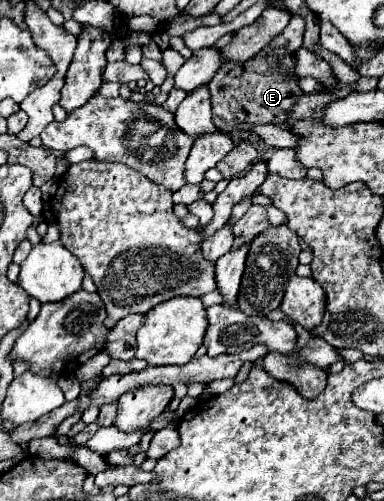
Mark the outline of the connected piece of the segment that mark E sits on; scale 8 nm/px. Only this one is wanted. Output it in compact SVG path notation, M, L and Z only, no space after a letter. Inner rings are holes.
M262 48L246 62L226 62L210 80L212 122L220 132L238 132L242 124L282 124L290 116L296 102L304 96L300 78L296 78L294 52L286 48Z

